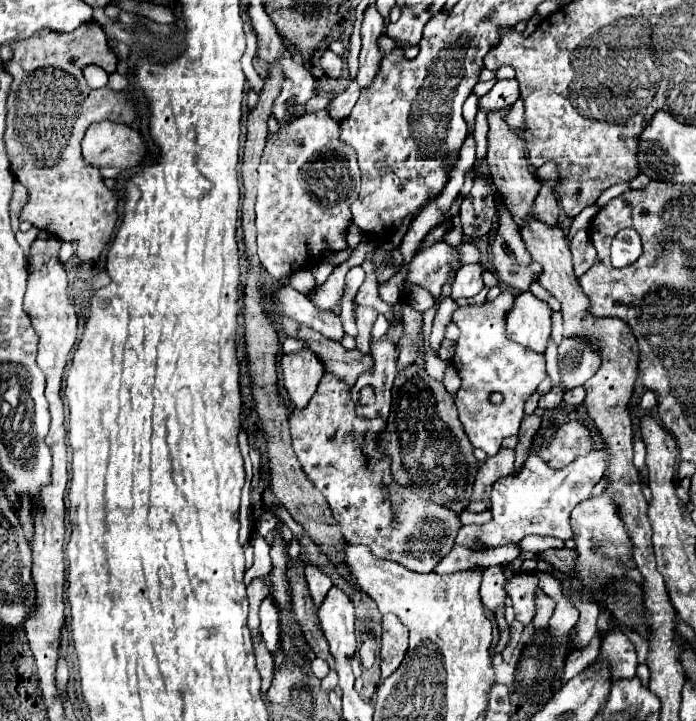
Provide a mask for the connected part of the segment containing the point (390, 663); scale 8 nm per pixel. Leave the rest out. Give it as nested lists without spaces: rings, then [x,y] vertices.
[[[393,614],[383,616],[383,634],[381,634],[381,680],[391,676],[407,652],[407,628]]]

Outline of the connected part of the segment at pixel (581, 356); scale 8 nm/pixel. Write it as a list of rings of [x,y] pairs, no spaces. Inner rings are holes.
[[[563,340],[559,346],[559,374],[561,382],[541,396],[543,408],[557,408],[567,390],[583,386],[601,366],[601,360],[581,344],[581,340]]]

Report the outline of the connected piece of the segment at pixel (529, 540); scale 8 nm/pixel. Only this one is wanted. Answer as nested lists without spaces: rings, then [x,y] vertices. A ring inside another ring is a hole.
[[[539,535],[527,536],[523,538],[523,540],[521,540],[518,544],[521,551],[535,553],[543,552],[550,548],[564,547],[564,541],[559,538]]]

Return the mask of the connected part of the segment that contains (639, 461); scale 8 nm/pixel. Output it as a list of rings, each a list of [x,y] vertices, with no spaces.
[[[637,438],[633,442],[633,464],[637,468],[643,468],[645,466],[645,444],[643,444],[641,438]]]

